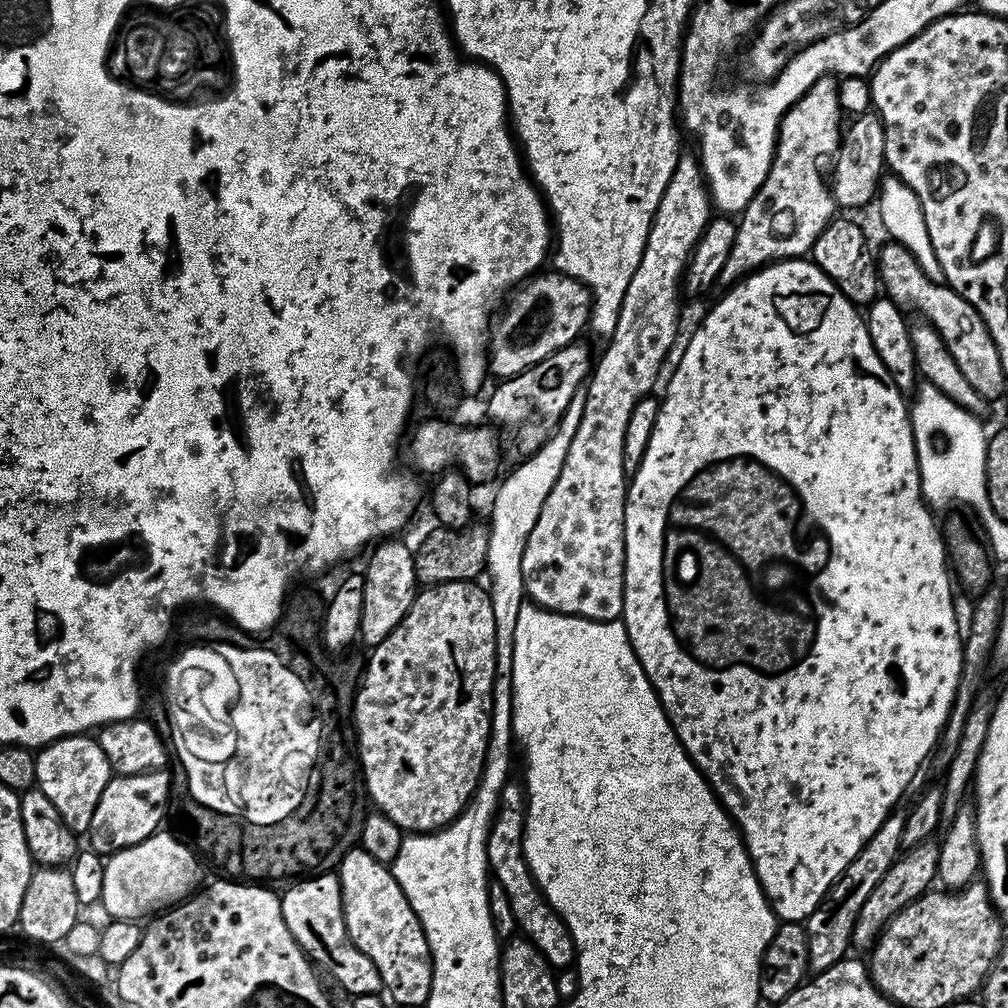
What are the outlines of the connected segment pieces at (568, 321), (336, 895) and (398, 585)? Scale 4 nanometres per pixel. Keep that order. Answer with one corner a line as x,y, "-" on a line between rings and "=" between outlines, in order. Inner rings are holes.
555,270
543,272
529,275
513,292
511,289
507,293
506,299
491,325
486,355
491,375
496,375
496,378
516,376
519,372
525,372
530,366
542,362
542,358
573,343
579,337
576,335
589,323
592,293
588,291
588,287
580,280
574,279
573,276
565,276
562,272
=
339,875
309,876
293,884
296,884
293,888
282,892
280,905
286,926
290,926
290,934
294,934
305,956
317,969
325,968
348,991
349,997
379,993
384,983
378,974
378,966
374,966
374,962
354,946
346,930
=
400,538
385,539
371,549
373,552
368,560
368,572
363,573
364,597
359,639
365,640
368,646
380,644
399,626
402,618
410,610
418,591
416,557
413,549
408,549
402,541
396,539

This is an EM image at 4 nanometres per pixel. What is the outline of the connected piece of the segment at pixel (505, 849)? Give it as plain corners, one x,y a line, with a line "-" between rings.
509,782
504,788
502,804
503,807
497,811
488,831
486,854
491,875
505,890
510,910
513,911
513,916
516,919
517,929
532,941
533,946
548,959
548,963
552,965
553,969
567,969
569,964
562,958
566,956
566,958
575,961
578,955
576,944
572,940
566,922
552,909
552,905
544,897
544,892
537,884
536,879
533,878
524,857
525,789
519,783

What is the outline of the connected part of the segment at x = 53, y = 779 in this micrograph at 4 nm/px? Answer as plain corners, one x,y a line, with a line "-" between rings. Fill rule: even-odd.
88,734
64,736
53,744
45,744
36,756
36,784
38,791
54,802
54,810
66,822
71,832
87,833
90,818
94,818
94,806
102,798
102,790
114,775
106,754
102,754
99,739

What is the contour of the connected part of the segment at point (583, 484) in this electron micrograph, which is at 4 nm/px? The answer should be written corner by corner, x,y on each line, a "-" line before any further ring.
687,158
681,159
672,172
670,182
658,202
658,210
652,219
650,234
646,238
646,246
642,258
638,262
638,270
630,278
630,286
626,286
626,294
622,298
622,306
618,314
618,326
614,326
611,336
607,337
604,353
598,356
594,367
586,381
586,391
583,393
584,409
582,418
578,422
578,430
574,430
574,438
570,442
570,450
562,462
562,470
550,490
546,494
546,502
542,502
542,514
538,514
538,522
534,522
534,530
530,530
530,538
526,542
526,550
520,559
520,569
524,579
524,591
527,599
533,604
539,604
541,608
547,608
549,612
560,612
564,616
580,616
584,620
619,620
624,614
624,502
626,499
626,469
624,466
624,439
626,438
626,422
630,422
630,414
634,406
642,397
653,391
656,379
660,376
660,367
676,340
676,327
680,324
680,278
685,275
689,256
696,246
698,239
703,235
705,228
710,223
710,193
704,179
703,171
699,163
692,164

